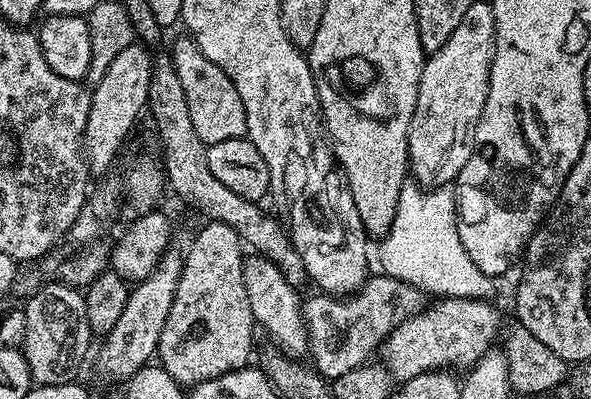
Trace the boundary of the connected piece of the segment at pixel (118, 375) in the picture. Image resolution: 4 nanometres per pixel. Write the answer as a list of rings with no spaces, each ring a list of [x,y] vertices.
[[[170,249],[161,257],[155,271],[147,280],[138,282],[129,292],[123,315],[115,322],[115,327],[104,334],[101,350],[97,353],[97,369],[109,381],[128,382],[140,369],[154,360],[159,347],[159,335],[167,323],[167,314],[174,303],[174,291],[181,277],[183,257],[175,249]]]

